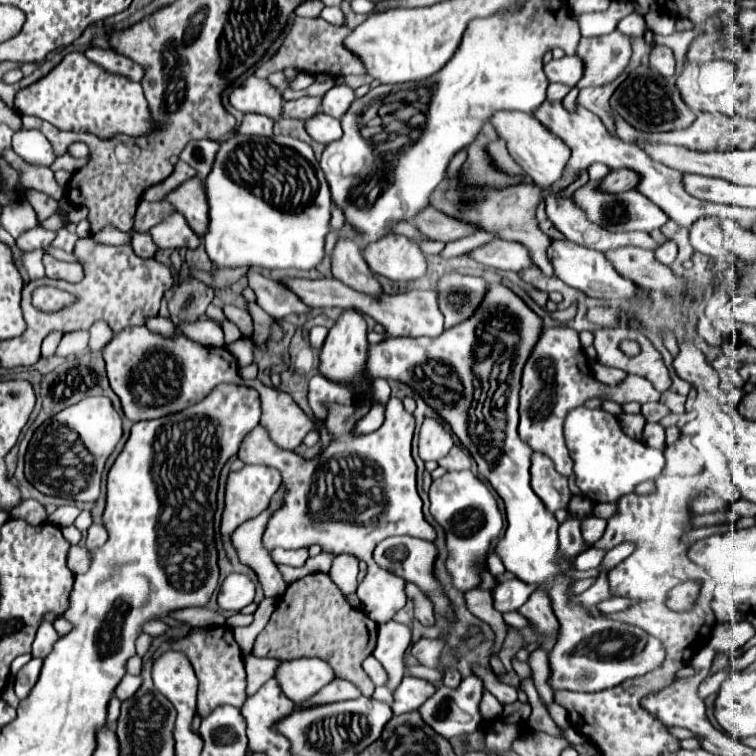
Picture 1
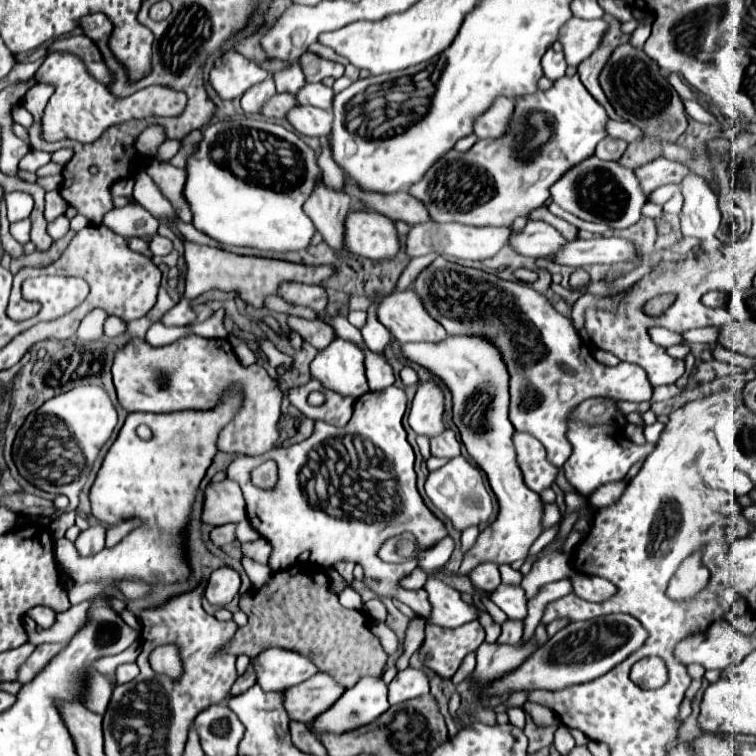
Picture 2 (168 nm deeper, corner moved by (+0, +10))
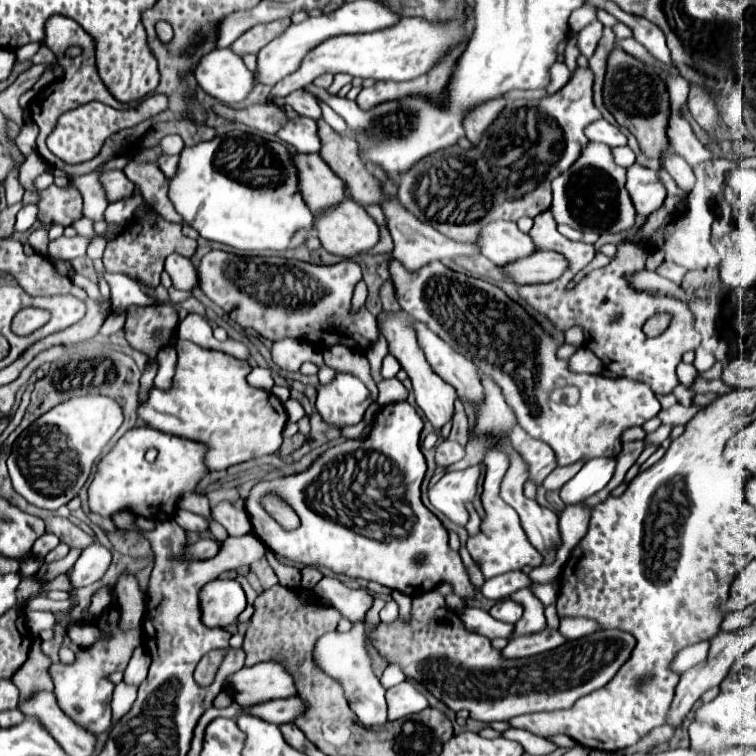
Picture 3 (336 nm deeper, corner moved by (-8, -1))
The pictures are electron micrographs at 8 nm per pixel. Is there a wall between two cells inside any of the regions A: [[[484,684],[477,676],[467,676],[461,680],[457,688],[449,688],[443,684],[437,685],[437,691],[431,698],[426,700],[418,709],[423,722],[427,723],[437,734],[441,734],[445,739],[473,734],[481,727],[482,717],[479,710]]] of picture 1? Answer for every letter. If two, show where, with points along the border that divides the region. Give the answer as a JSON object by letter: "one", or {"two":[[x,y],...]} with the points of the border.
{"A":"one"}

